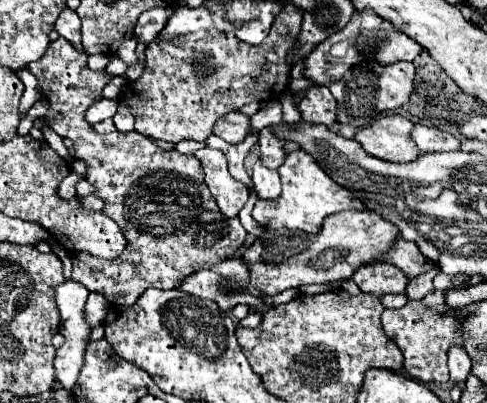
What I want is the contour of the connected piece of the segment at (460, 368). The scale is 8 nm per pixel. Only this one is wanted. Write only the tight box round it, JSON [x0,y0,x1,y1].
[448,347,470,383]

